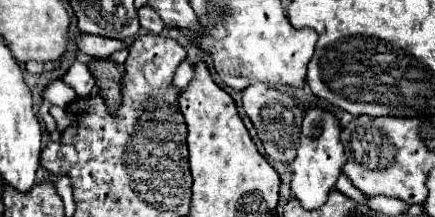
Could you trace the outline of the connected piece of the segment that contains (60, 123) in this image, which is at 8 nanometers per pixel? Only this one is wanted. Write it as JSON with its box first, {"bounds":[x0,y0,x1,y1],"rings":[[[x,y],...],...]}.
{"bounds":[50,106,70,132],"rings":[[[50,106],[50,114],[52,114],[52,118],[56,120],[56,128],[58,128],[60,132],[68,128],[70,120],[68,120],[68,114],[66,114],[62,108],[58,108],[58,106]]]}

